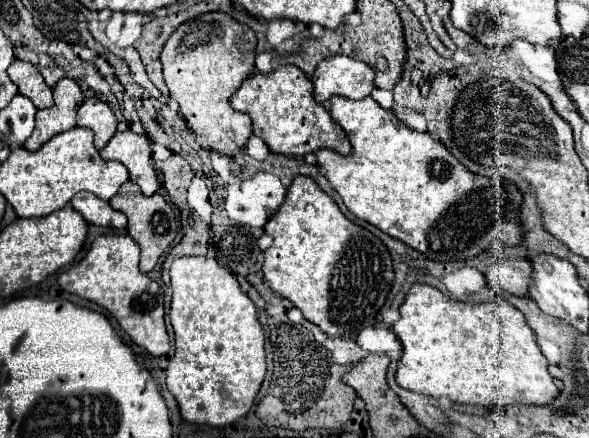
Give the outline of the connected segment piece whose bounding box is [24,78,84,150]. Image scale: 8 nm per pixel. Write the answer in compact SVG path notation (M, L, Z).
M62 78L54 86L54 106L48 110L38 110L36 128L24 142L24 148L38 150L52 136L66 132L76 126L76 110L84 102L82 90L72 78Z

